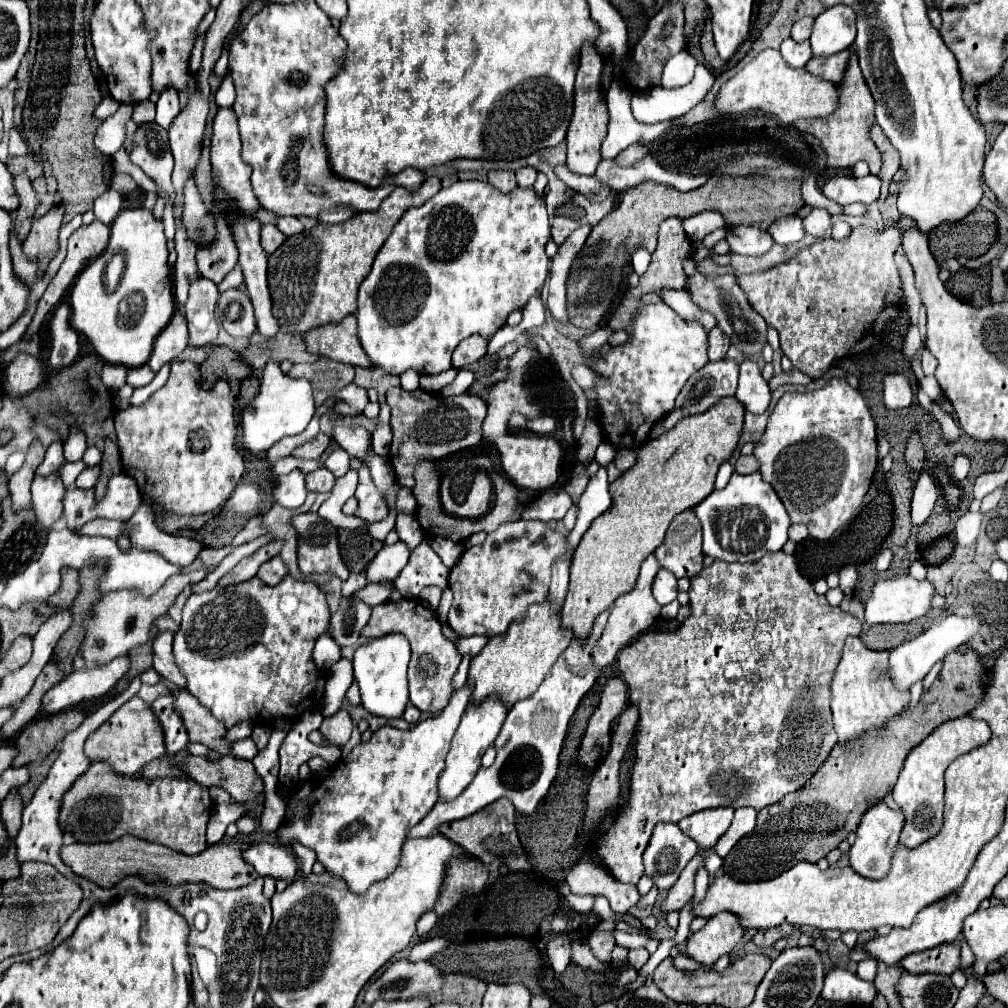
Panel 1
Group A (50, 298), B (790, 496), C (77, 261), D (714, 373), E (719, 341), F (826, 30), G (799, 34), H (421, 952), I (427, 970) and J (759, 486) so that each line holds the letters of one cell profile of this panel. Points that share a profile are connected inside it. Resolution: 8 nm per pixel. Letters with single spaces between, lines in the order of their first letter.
A C
B
D
E
F
G
H
I
J

